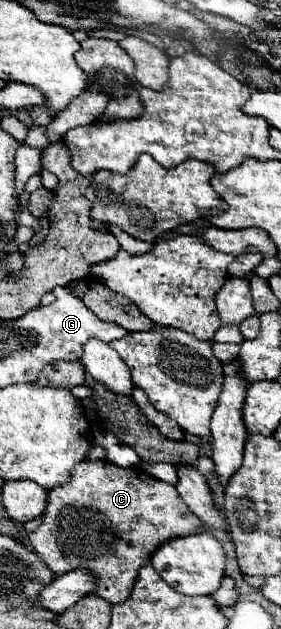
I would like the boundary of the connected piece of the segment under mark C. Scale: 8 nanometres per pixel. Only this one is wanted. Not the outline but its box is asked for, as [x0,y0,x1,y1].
[30,461,200,605]

